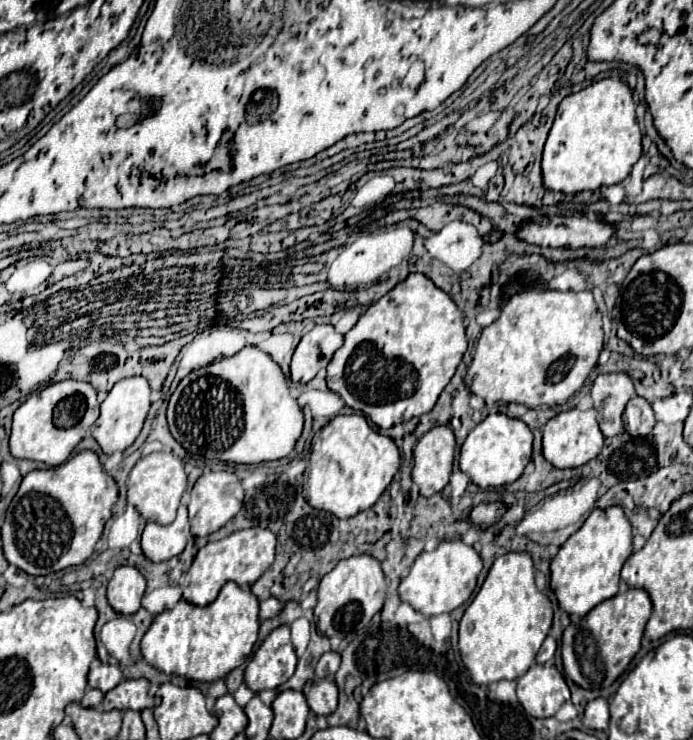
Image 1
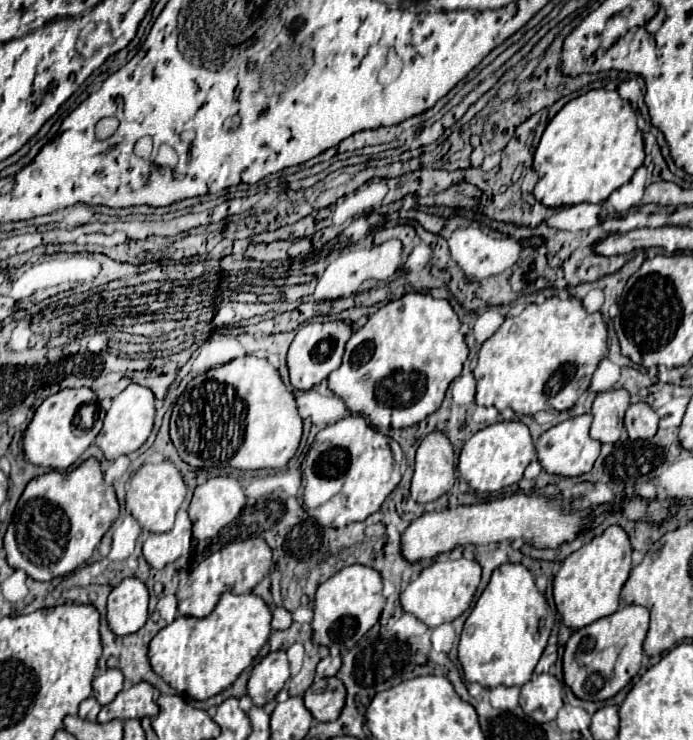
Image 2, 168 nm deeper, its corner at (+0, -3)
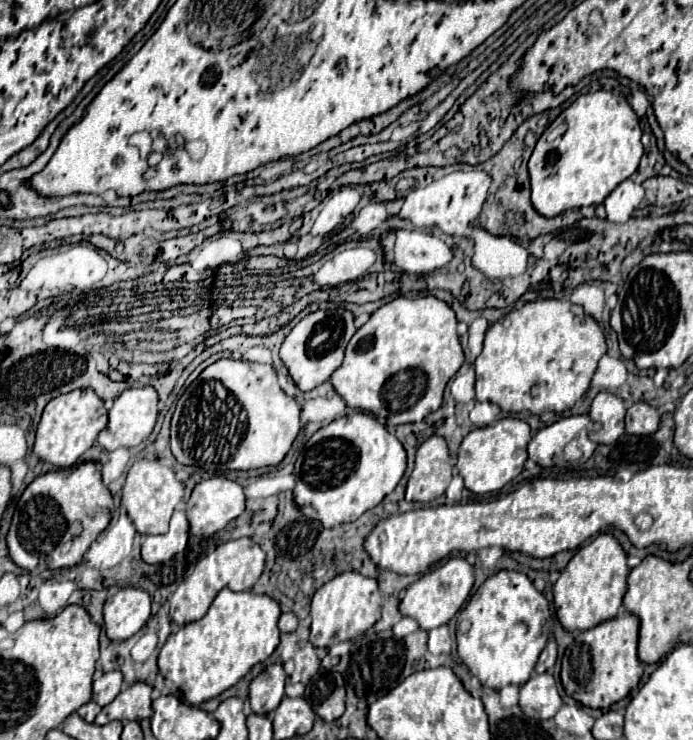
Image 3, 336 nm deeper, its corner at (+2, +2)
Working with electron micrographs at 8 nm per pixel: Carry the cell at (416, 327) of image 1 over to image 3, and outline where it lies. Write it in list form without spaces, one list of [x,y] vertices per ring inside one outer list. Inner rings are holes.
[[[431,295],[419,299],[397,297],[391,303],[379,307],[371,319],[351,337],[345,351],[345,361],[333,373],[331,383],[351,409],[371,411],[381,423],[415,423],[439,409],[445,385],[459,371],[463,361],[465,357],[459,343],[455,311],[445,301]]]

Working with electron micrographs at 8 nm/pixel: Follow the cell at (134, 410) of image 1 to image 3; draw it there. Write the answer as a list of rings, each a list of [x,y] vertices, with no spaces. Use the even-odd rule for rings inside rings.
[[[153,387],[123,391],[115,399],[115,403],[113,403],[113,407],[109,411],[107,427],[99,433],[101,447],[107,449],[107,451],[113,451],[117,447],[137,447],[139,443],[143,443],[151,435],[151,431],[155,427],[155,421],[157,421],[157,415],[159,415],[157,401],[159,401],[159,397],[157,397],[157,391]]]

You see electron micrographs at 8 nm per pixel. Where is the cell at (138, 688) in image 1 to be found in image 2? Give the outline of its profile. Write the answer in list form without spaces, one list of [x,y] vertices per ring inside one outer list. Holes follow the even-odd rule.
[[[139,682],[131,686],[129,690],[121,690],[117,698],[103,706],[99,712],[97,722],[109,722],[109,720],[129,720],[129,718],[153,718],[159,714],[159,706],[153,702],[155,688],[149,682]]]

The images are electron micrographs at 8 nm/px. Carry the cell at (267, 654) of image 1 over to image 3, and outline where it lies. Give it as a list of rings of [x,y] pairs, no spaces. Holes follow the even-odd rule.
[[[269,665],[253,683],[249,685],[251,709],[257,715],[269,715],[283,699],[285,671],[281,665]]]

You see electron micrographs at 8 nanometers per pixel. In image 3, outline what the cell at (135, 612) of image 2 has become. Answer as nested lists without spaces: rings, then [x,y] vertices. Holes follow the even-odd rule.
[[[121,589],[105,601],[103,619],[111,641],[133,637],[151,617],[151,597],[141,589]]]

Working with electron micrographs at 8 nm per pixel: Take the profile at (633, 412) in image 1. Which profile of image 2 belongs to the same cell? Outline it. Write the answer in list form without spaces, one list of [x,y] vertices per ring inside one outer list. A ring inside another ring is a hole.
[[[637,402],[627,408],[625,428],[627,428],[631,440],[653,438],[657,432],[657,422],[659,422],[657,412],[645,402]]]

